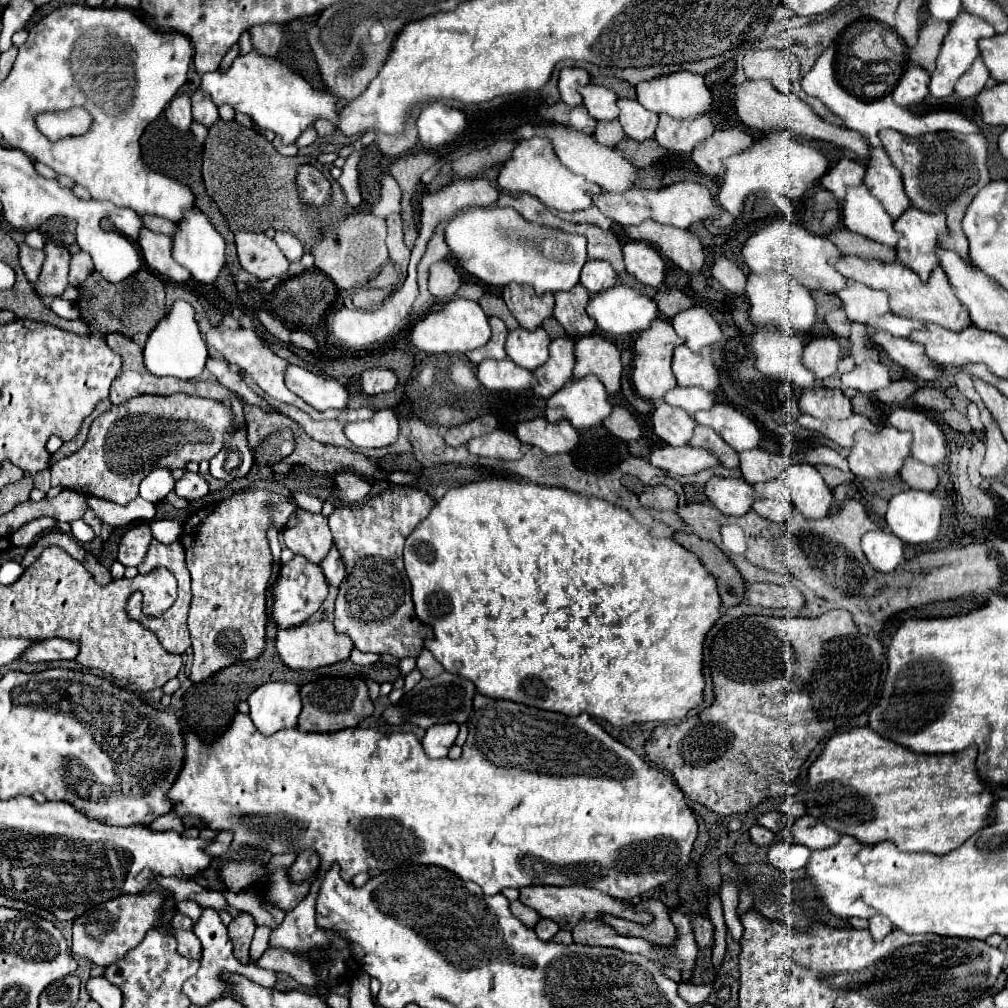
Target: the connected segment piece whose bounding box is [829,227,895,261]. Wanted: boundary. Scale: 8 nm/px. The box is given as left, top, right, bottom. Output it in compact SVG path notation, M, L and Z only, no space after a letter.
M847 227L835 229L829 233L829 239L839 247L841 253L853 253L863 259L879 259L879 261L895 261L895 247L887 247L875 243L863 235L849 231Z

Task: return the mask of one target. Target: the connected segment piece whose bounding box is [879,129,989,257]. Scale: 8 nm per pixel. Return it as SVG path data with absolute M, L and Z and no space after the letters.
M893 129L879 131L879 139L891 159L891 163L899 169L905 193L911 203L923 211L937 213L943 211L947 215L947 233L939 235L939 243L967 257L967 239L961 231L961 219L967 211L969 199L989 183L987 169L987 139L981 133L963 135L963 133L929 133L921 137L907 137Z

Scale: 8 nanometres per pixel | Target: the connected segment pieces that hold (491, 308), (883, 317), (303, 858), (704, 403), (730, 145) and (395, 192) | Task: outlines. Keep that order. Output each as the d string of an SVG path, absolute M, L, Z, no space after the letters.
M485 293L485 295L479 299L479 305L481 305L481 309L485 311L487 317L491 317L491 315L499 317L509 329L517 329L517 327L519 327L519 323L513 319L511 311L507 309L507 305L505 305L505 301L503 301L501 297L491 295L491 293Z
M849 279L835 295L841 299L851 321L867 323L873 329L887 329L899 337L907 337L911 331L919 329L917 321L903 319L891 311L889 295L885 295L885 291L873 291L867 285Z
M301 851L297 861L291 865L291 879L293 881L305 881L309 875L315 873L315 865L319 865L319 855L315 851Z
M679 385L673 387L671 391L667 391L663 395L663 401L669 405L677 405L677 407L685 409L689 415L715 405L715 399L711 393L701 391L699 387L679 387Z
M737 127L721 129L721 131L715 131L709 139L701 141L691 151L691 159L703 173L711 177L719 177L723 173L723 159L737 151L743 151L745 147L749 147L749 143L751 143L749 133Z
M385 173L381 177L381 195L373 205L373 213L377 217L385 219L393 211L397 211L397 213L401 211L401 191L399 191L397 181L389 173Z

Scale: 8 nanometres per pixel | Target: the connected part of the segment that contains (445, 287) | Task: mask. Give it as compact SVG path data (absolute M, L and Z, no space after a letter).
M439 261L429 267L429 291L441 301L449 301L461 285L461 277L453 269L453 265Z

